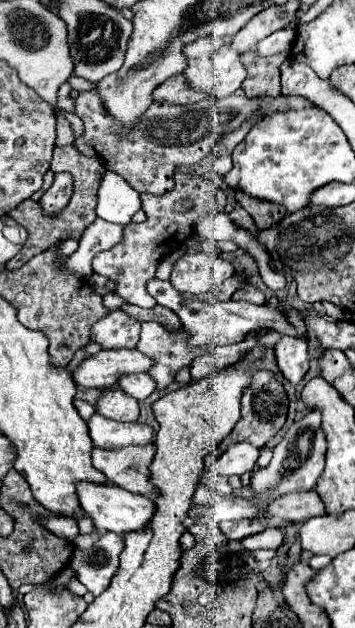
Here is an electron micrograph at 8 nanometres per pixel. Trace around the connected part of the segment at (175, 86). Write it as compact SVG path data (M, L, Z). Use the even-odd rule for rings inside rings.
M179 73L179 75L173 75L169 77L165 83L161 83L155 93L153 93L155 101L169 101L169 103L195 103L195 101L201 101L205 99L205 91L193 91L189 87L189 83L185 83L185 75Z

